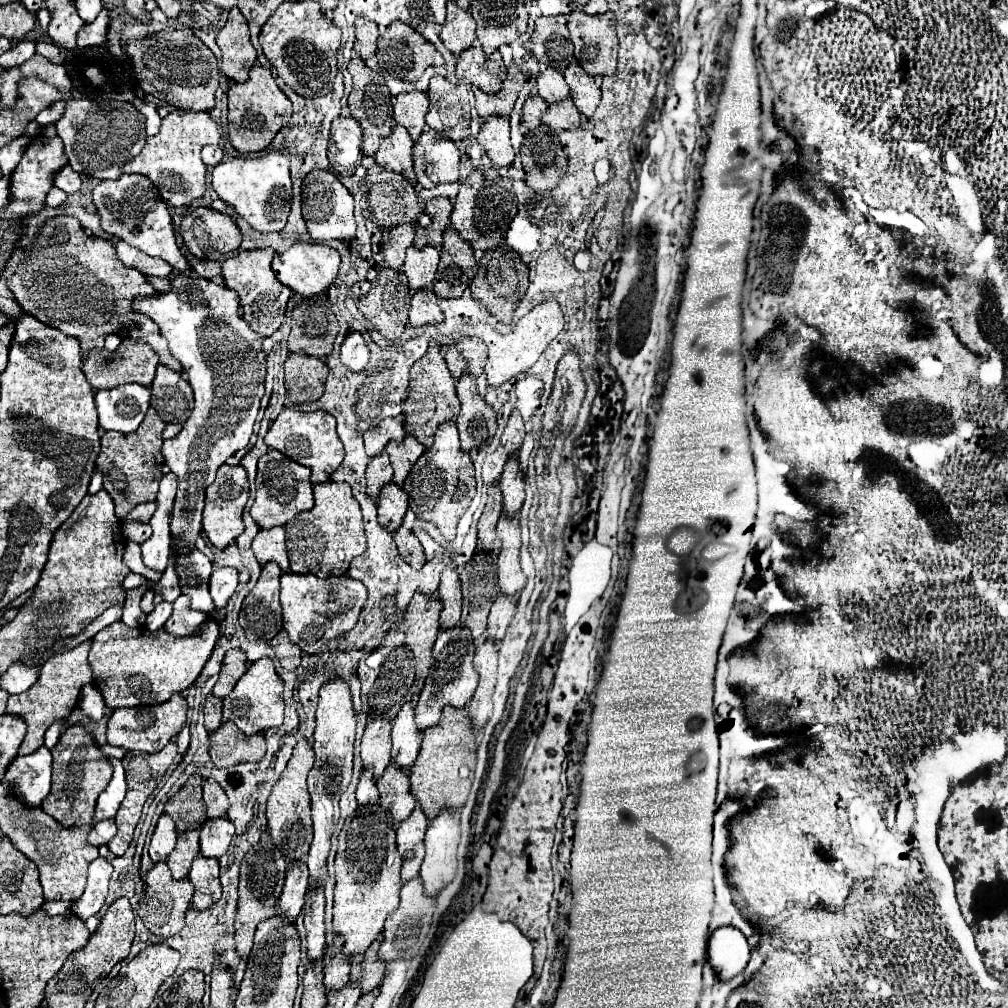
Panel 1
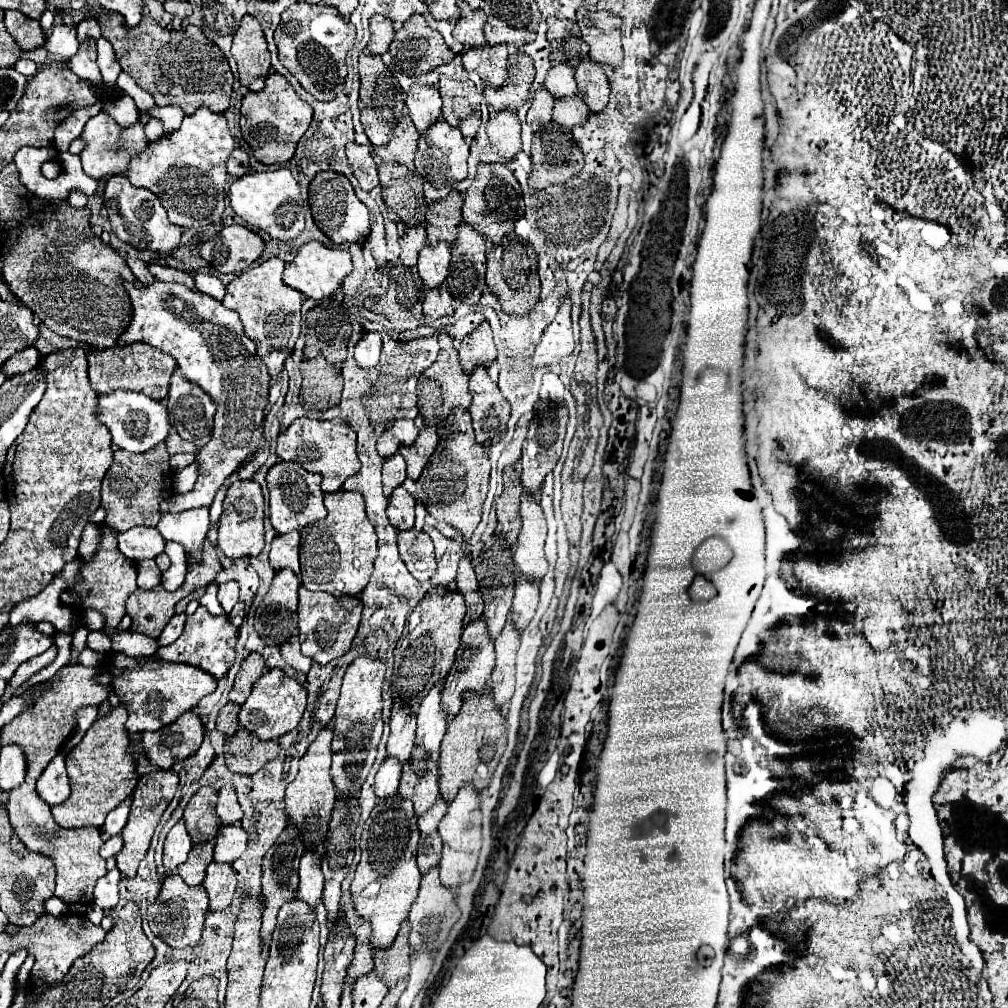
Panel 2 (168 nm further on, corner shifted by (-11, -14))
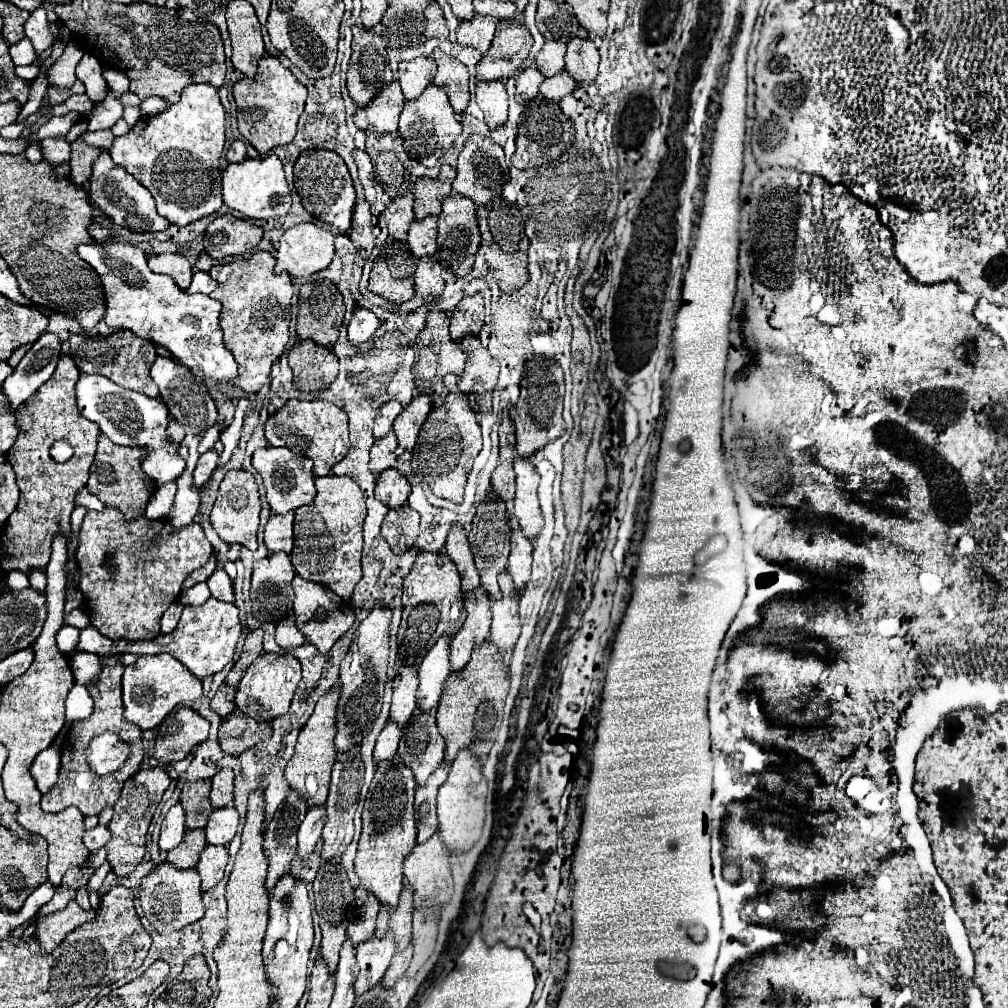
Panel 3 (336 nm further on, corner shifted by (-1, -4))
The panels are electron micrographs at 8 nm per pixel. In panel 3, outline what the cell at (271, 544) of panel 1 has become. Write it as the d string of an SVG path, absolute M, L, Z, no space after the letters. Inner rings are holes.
M292 512L284 516L270 516L264 528L264 544L270 552L292 552L292 520Z

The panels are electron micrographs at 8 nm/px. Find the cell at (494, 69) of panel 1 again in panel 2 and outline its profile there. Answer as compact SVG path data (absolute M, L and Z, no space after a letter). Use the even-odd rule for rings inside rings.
M484 44L484 46L472 46L462 54L464 68L468 72L480 74L480 78L490 84L492 88L502 88L506 78L506 58L508 48L504 44Z

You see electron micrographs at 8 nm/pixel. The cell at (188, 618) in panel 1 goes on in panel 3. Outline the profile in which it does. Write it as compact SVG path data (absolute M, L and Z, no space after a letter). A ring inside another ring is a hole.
M208 598L202 606L184 606L184 612L180 616L180 622L174 632L170 634L158 634L154 640L108 640L102 636L94 626L80 632L78 650L92 652L98 656L116 656L116 654L134 654L134 656L146 656L146 654L162 654L168 652L176 660L180 660L194 676L206 678L210 674L220 672L234 656L234 646L240 636L240 618L238 608L232 602L222 602Z

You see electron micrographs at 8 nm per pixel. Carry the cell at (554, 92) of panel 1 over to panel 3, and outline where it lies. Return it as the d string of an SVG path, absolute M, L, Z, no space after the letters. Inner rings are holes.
M550 40L544 44L540 54L536 56L536 68L546 76L556 76L564 70L564 54L566 54L566 44Z

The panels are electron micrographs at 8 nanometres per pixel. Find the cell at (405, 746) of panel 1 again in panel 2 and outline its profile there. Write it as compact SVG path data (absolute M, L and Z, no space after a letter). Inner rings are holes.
M438 682L438 686L432 686L432 690L426 694L418 710L416 744L424 746L428 754L440 746L448 726L448 714L444 714L440 698L442 698L442 682Z

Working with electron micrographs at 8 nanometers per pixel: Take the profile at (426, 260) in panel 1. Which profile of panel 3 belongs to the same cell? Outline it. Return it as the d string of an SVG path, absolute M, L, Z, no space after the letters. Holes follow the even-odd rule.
M426 216L422 222L414 222L408 230L408 248L412 250L414 258L430 258L436 252L436 216Z

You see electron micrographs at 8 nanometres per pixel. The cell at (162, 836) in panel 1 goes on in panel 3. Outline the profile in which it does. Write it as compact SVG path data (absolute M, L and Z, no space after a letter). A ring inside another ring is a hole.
M174 804L164 822L162 822L162 828L160 828L160 840L158 840L158 846L160 850L168 852L172 848L176 848L178 842L182 842L182 836L184 836L186 828L184 828L184 810L180 804Z

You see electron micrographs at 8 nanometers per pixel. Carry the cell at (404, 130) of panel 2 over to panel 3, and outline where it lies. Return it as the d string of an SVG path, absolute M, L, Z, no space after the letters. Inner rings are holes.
M398 82L388 84L382 94L374 100L374 104L358 110L354 116L354 124L360 130L372 130L376 136L382 134L398 134L398 118L404 108L404 96L398 88Z

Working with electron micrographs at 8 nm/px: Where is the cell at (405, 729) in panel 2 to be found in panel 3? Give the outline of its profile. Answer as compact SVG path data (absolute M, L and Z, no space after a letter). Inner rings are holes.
M398 672L398 676L392 680L392 706L390 706L390 720L396 722L400 728L406 726L406 722L412 716L412 710L416 708L416 688L418 678L416 672Z

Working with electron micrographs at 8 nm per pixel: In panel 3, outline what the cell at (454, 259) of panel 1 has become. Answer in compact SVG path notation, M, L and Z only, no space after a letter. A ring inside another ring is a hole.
M448 196L442 202L442 214L438 216L438 252L434 258L440 262L442 268L454 272L458 278L470 274L474 266L474 256L480 246L480 232L476 224L476 204L466 200L464 196Z

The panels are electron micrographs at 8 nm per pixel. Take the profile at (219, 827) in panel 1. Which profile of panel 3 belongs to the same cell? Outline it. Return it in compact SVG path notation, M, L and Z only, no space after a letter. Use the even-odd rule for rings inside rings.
M234 806L214 810L212 816L208 818L208 826L204 828L206 842L212 846L226 846L236 834L236 826L238 826L238 812Z

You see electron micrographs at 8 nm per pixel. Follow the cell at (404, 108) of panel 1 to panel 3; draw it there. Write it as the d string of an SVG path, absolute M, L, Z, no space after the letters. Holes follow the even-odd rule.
M414 58L410 62L398 64L398 82L406 100L416 100L428 84L432 84L436 74L432 58Z

